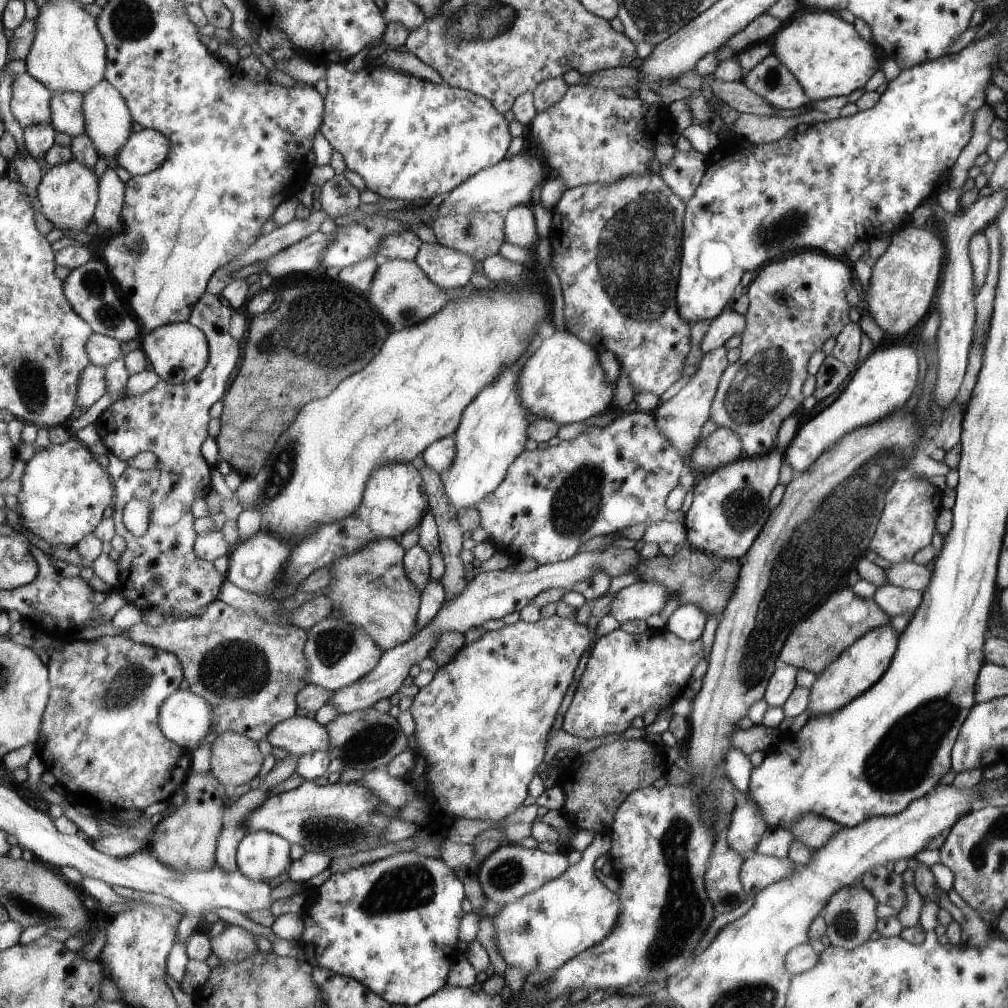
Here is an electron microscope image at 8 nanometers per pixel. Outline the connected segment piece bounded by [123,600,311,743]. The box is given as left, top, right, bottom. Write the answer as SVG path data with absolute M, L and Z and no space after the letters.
M220 600L196 615L180 615L159 627L140 622L129 626L123 634L138 644L158 647L181 659L189 689L213 706L214 726L210 730L213 732L232 731L258 743L266 739L279 723L295 715L296 695L307 685L311 666L304 651L308 642L307 631L294 625L264 622L259 616L245 613Z

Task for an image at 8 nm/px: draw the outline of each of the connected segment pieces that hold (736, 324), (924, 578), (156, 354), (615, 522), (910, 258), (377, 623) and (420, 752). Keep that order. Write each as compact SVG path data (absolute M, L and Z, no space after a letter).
M726 309L724 313L713 318L712 323L702 338L700 350L708 352L721 347L732 335L741 335L745 329L745 316L734 310Z
M914 561L892 563L892 566L885 570L887 584L922 593L930 582L932 569L931 564L919 565Z
M168 323L144 334L140 339L140 348L145 352L149 368L156 371L162 380L177 386L200 374L209 362L209 341L205 331L192 323Z
M619 410L616 413L619 414L617 420L614 420L609 426L588 427L576 439L561 441L557 446L549 446L544 449L526 450L509 466L505 480L496 489L492 490L491 493L485 494L480 501L474 504L473 508L478 509L480 513L481 521L479 526L486 530L486 534L488 534L487 541L494 545L495 552L506 552L514 560L514 564L521 558L530 557L534 558L539 565L545 565L546 563L555 563L556 561L565 561L572 558L580 546L594 536L612 535L627 526L634 526L639 522L645 522L649 525L650 523L662 521L677 523L684 520L684 513L681 510L671 511L667 507L666 502L668 494L679 485L678 478L686 470L686 460L677 451L677 448L669 443L665 435L661 433L652 412L639 411L628 413Z
M904 225L892 234L886 252L872 266L871 285L866 291L870 314L888 336L906 334L930 310L942 272L944 244L942 240L921 227Z
M378 539L364 549L346 558L334 561L331 570L330 592L333 608L338 609L345 621L362 627L386 652L412 638L416 633L416 613L420 604L421 592L410 582L405 571L405 550L396 539Z
M541 616L535 623L521 620L512 625L505 625L499 630L487 631L480 640L473 644L465 643L457 656L448 665L441 666L435 672L432 681L413 696L409 710L415 722L414 734L417 740L417 749L414 754L415 768L409 773L407 780L415 786L418 795L424 794L426 800L430 802L430 817L434 825L447 830L459 818L480 818L480 820L498 822L498 820L503 820L504 816L514 813L516 808L524 802L524 798L528 796L528 784L534 778L538 764L544 760L544 749L549 739L549 732L556 720L560 702L562 702L568 686L574 680L574 670L578 666L578 660L594 640L596 640L596 630L588 628L584 623L578 623L576 617Z

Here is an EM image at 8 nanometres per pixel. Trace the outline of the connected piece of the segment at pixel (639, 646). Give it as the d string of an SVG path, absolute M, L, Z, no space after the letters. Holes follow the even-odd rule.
M654 627L641 634L615 629L598 639L578 682L578 687L563 721L563 729L583 739L619 736L632 727L636 716L643 716L652 706L671 706L682 696L694 666L704 658L703 640L685 641L672 631ZM652 636L652 644L648 638Z

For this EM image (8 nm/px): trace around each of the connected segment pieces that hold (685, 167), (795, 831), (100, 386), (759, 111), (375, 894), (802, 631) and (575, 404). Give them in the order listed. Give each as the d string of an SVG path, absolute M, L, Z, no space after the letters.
M695 149L676 151L668 164L661 166L661 177L686 202L696 192L707 169L708 156Z
M810 813L803 817L791 831L796 840L817 851L825 847L843 828L837 822Z
M90 365L82 375L79 390L79 406L92 408L109 392L109 378L107 368L102 365Z
M713 78L709 80L709 84L709 87L712 88L712 94L722 103L728 104L732 110L767 117L774 115L775 109L772 104L757 95L756 92L752 92L743 82L720 82L718 79Z
M414 851L390 855L372 864L365 864L358 868L350 869L345 873L327 875L323 883L319 887L313 888L308 896L309 900L304 906L304 910L302 910L305 924L304 932L301 934L297 944L306 954L306 961L313 967L327 968L332 972L355 978L390 1004L402 1004L405 1007L417 1005L421 1000L434 994L434 992L447 983L446 978L448 978L448 972L450 972L450 968L454 964L454 956L458 954L456 942L459 939L459 924L465 913L462 911L462 900L467 898L467 896L464 883L444 860L425 856Z
M850 586L843 587L824 605L819 606L818 610L814 610L810 618L798 623L783 646L782 664L795 666L797 669L806 668L819 675L863 634L884 626L890 619L873 598L861 599Z
M564 328L539 343L519 375L522 404L538 419L552 419L565 425L608 412L614 386L598 360L594 347Z

